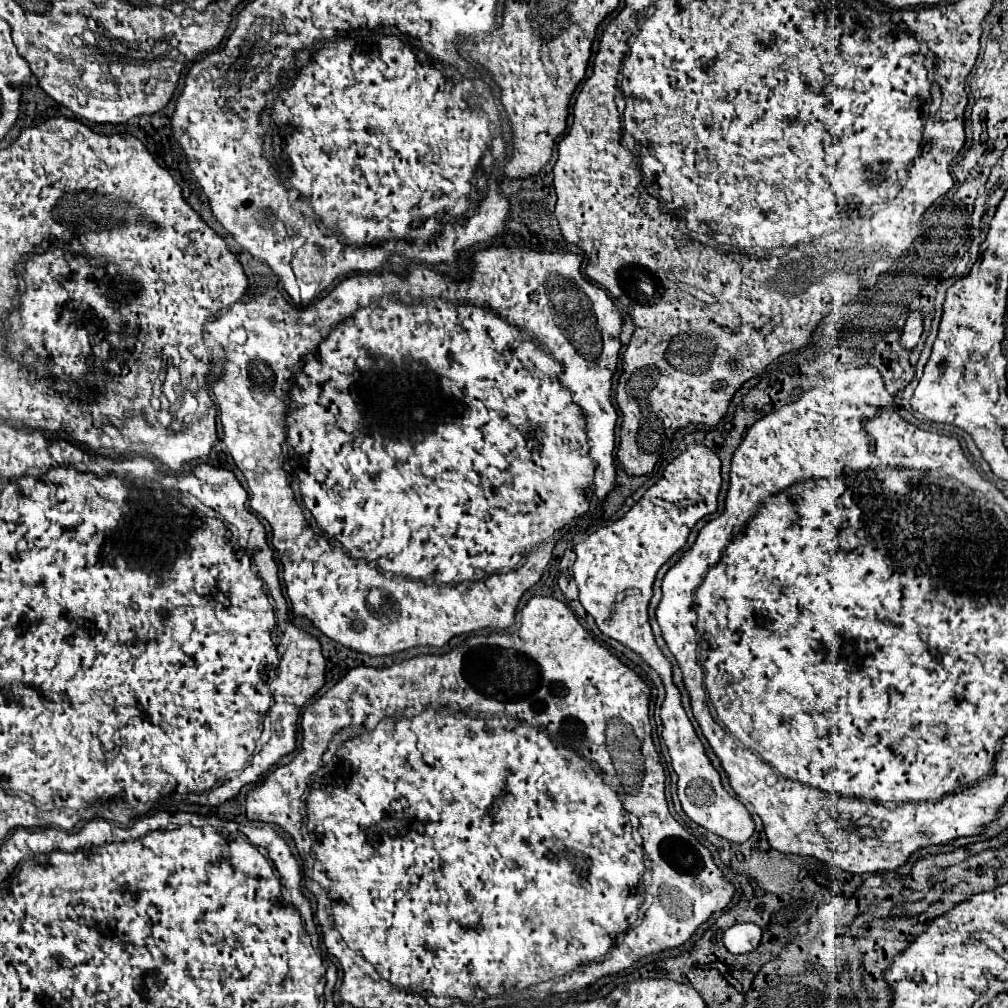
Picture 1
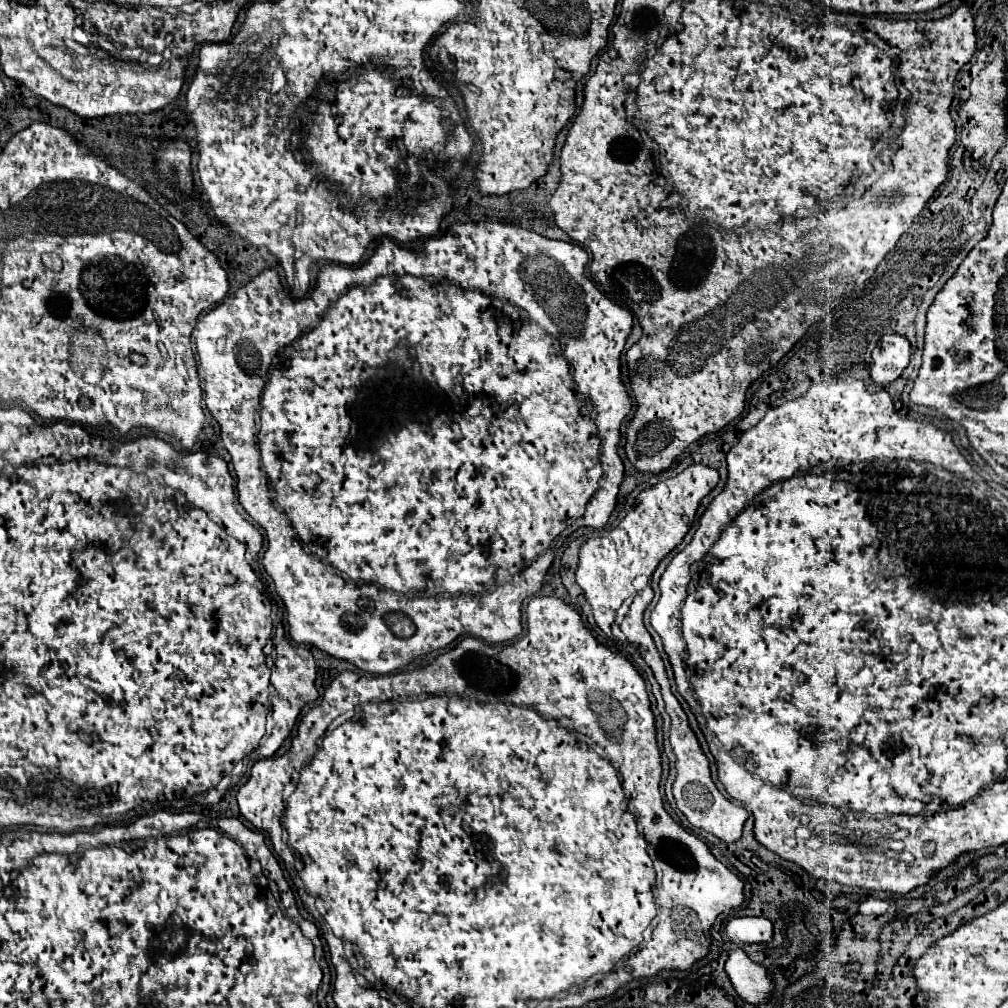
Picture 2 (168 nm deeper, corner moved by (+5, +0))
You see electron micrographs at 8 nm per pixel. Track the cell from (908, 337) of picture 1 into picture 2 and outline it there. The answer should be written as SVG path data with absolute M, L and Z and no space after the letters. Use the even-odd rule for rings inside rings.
M884 334L872 352L870 376L876 384L890 384L908 366L912 346L902 334Z

